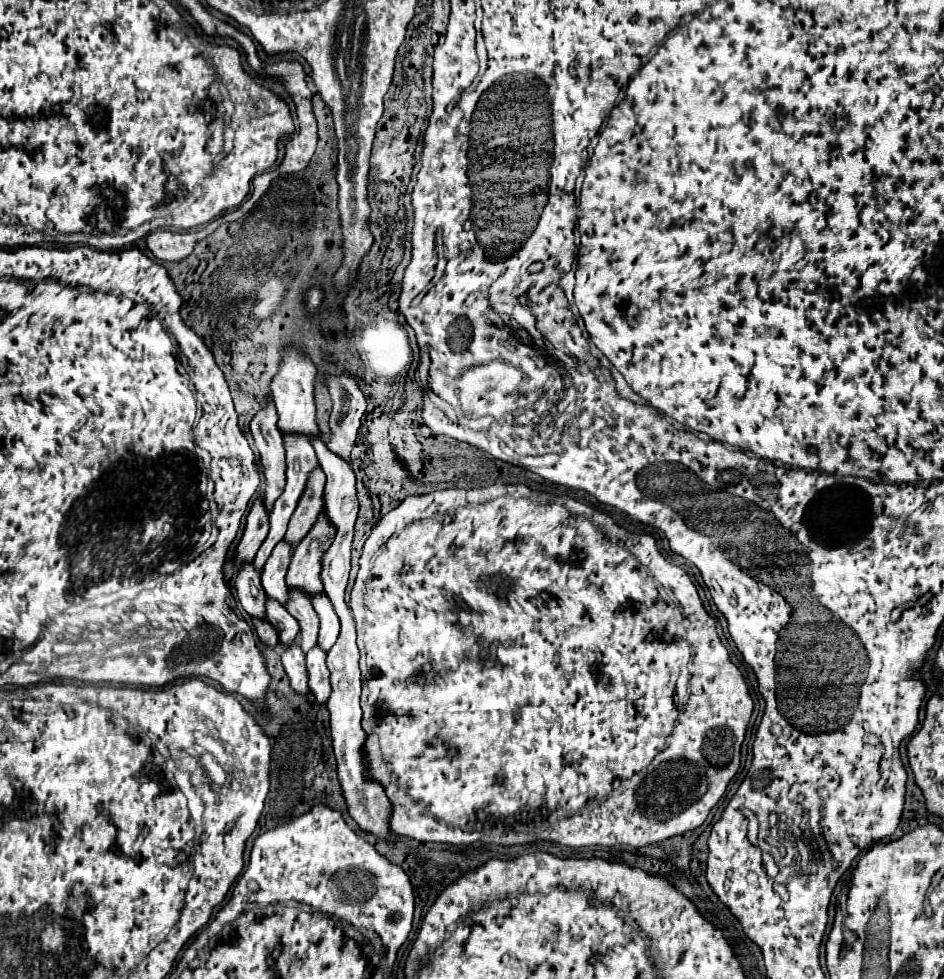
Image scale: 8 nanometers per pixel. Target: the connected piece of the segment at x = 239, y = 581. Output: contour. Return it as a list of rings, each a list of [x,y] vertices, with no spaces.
[[[252,561],[244,563],[244,567],[238,569],[234,585],[242,607],[254,617],[264,617],[264,591],[260,585],[260,569],[256,569]]]

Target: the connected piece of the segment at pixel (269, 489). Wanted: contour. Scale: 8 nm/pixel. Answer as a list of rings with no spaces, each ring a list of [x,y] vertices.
[[[272,397],[264,399],[262,409],[250,421],[250,433],[256,441],[256,449],[260,453],[260,465],[264,467],[264,503],[272,507],[274,501],[282,495],[286,483],[286,463],[284,463],[284,447],[282,433],[276,425],[276,409]]]

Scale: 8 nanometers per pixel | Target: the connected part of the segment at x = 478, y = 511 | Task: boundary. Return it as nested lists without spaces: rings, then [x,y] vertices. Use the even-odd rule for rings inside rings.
[[[500,483],[484,487],[484,489],[472,489],[472,491],[446,489],[446,491],[434,491],[428,495],[406,497],[396,509],[392,509],[390,513],[386,513],[380,519],[380,523],[372,529],[368,541],[364,543],[364,549],[360,555],[360,571],[358,571],[356,583],[354,583],[352,593],[350,593],[350,607],[352,607],[354,619],[356,619],[356,631],[358,631],[363,692],[366,692],[366,697],[368,697],[368,703],[362,701],[362,705],[364,707],[370,703],[374,705],[372,715],[376,715],[376,723],[372,723],[370,729],[374,735],[380,737],[380,753],[382,753],[382,757],[367,757],[368,775],[384,785],[386,795],[394,805],[390,829],[396,835],[410,837],[416,841],[436,841],[436,843],[442,841],[442,843],[452,843],[452,845],[472,845],[476,841],[480,841],[480,843],[494,843],[494,845],[510,847],[510,845],[526,845],[526,843],[534,843],[534,841],[552,841],[552,843],[568,845],[574,849],[586,847],[586,845],[642,847],[642,845],[666,841],[674,835],[684,835],[686,831],[694,831],[696,827],[700,827],[700,823],[706,821],[712,807],[724,795],[730,779],[738,773],[740,747],[742,747],[754,705],[752,705],[748,687],[742,679],[742,673],[730,661],[726,647],[718,639],[716,622],[704,611],[700,597],[698,597],[698,591],[692,585],[688,573],[662,557],[652,535],[630,533],[624,527],[620,527],[618,523],[614,523],[614,519],[608,517],[606,513],[592,509],[588,505],[582,505],[572,497],[554,497],[548,493],[530,491],[524,485],[500,485]]]

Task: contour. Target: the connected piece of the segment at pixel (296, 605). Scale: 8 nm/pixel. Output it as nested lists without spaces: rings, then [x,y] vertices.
[[[288,587],[288,603],[284,607],[298,619],[300,633],[302,633],[302,649],[304,653],[316,645],[318,639],[318,615],[310,603],[310,595],[304,595],[304,591],[296,591],[296,587]]]

